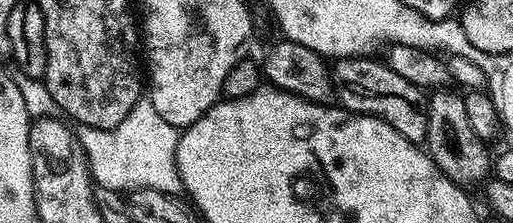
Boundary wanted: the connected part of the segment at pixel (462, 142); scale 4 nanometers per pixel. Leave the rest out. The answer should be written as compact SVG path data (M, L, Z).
M435 91L428 100L429 136L426 141L427 151L434 163L446 178L463 188L481 185L492 172L492 154L489 154L487 143L482 142L468 121L463 97L448 92Z

